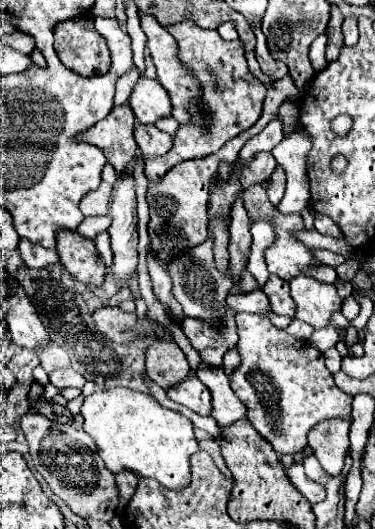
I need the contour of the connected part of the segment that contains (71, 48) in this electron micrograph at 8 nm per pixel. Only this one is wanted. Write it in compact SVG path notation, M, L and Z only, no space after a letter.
M79 16L57 24L55 50L59 60L81 76L105 74L111 66L105 38L93 28L91 16Z

